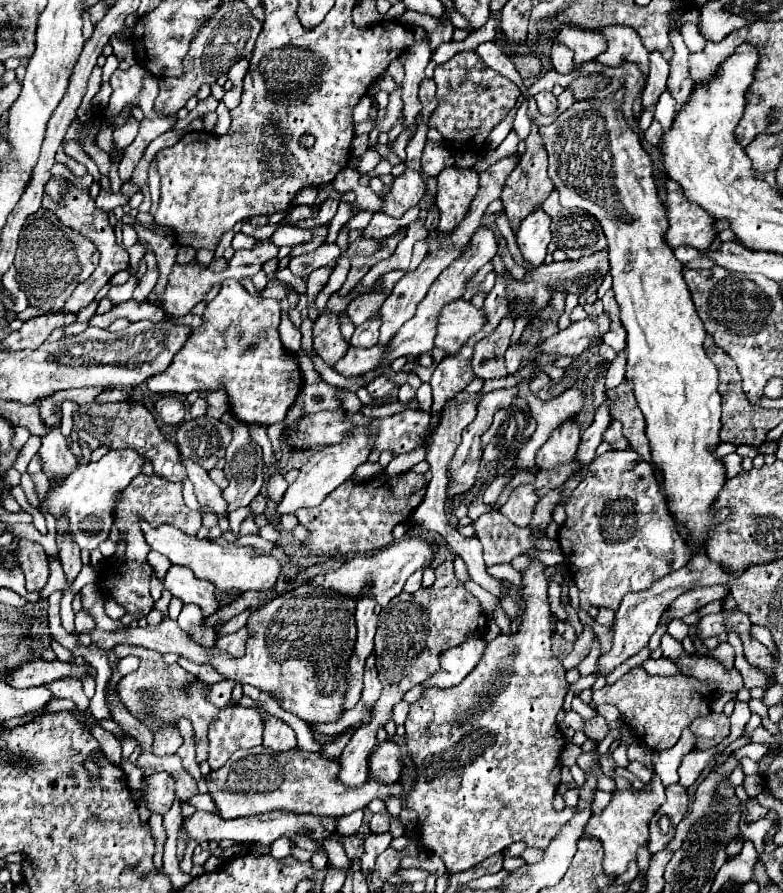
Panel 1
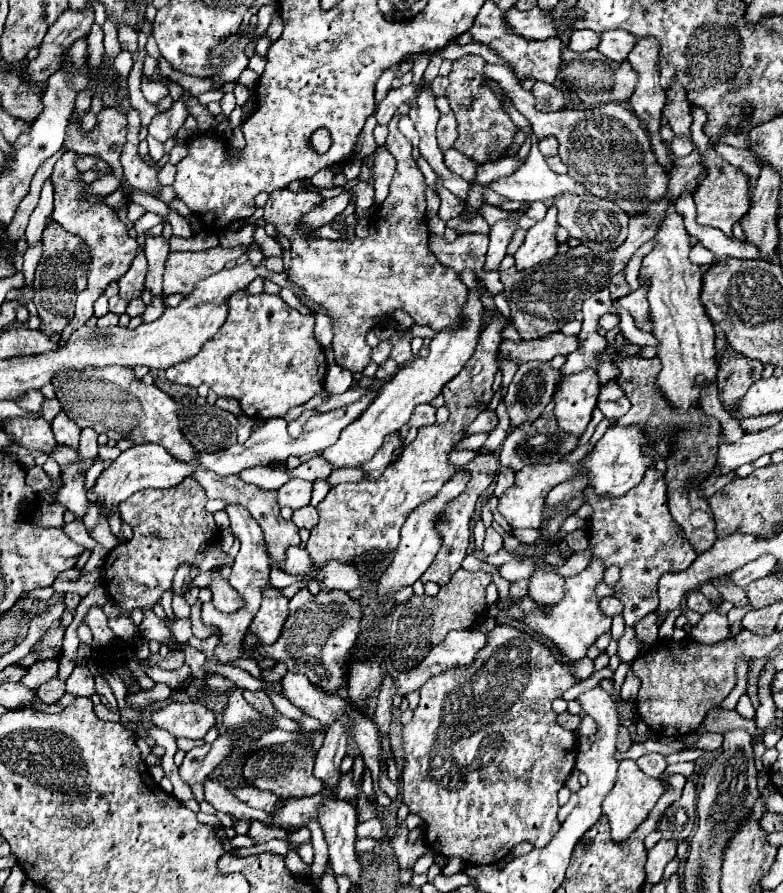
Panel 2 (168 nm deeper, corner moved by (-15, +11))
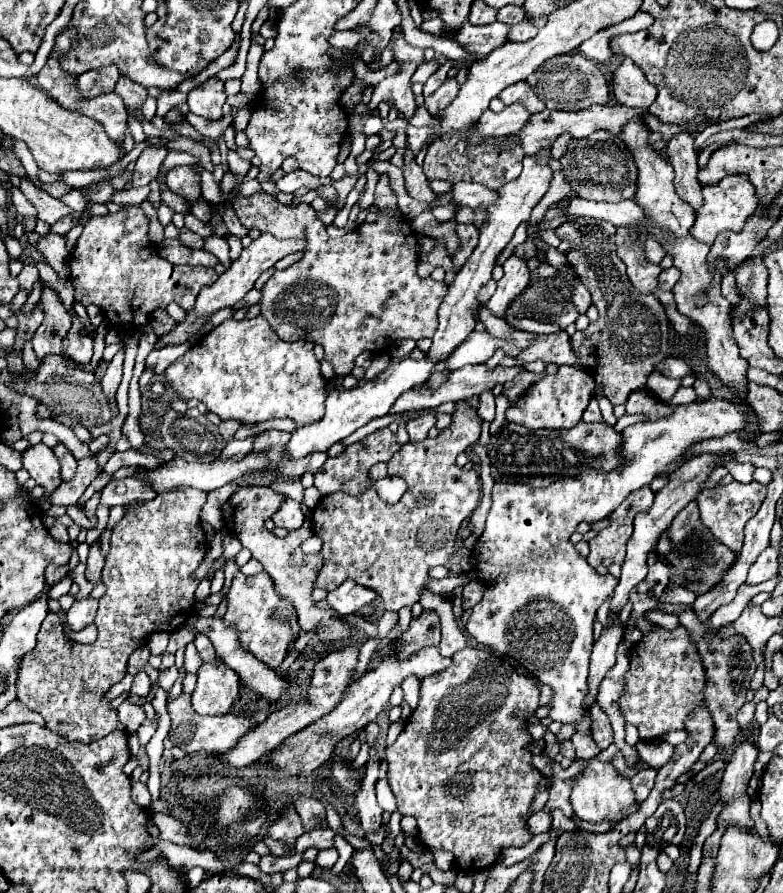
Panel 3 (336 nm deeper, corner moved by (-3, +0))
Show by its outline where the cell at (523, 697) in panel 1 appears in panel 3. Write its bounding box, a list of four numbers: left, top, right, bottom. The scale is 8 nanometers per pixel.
[386,646,544,874]

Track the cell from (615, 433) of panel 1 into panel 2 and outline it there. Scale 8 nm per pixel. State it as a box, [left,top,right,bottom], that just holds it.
[598,397,630,417]

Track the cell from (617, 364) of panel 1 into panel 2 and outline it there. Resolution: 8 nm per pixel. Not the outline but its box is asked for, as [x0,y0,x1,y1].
[618,283,648,323]

